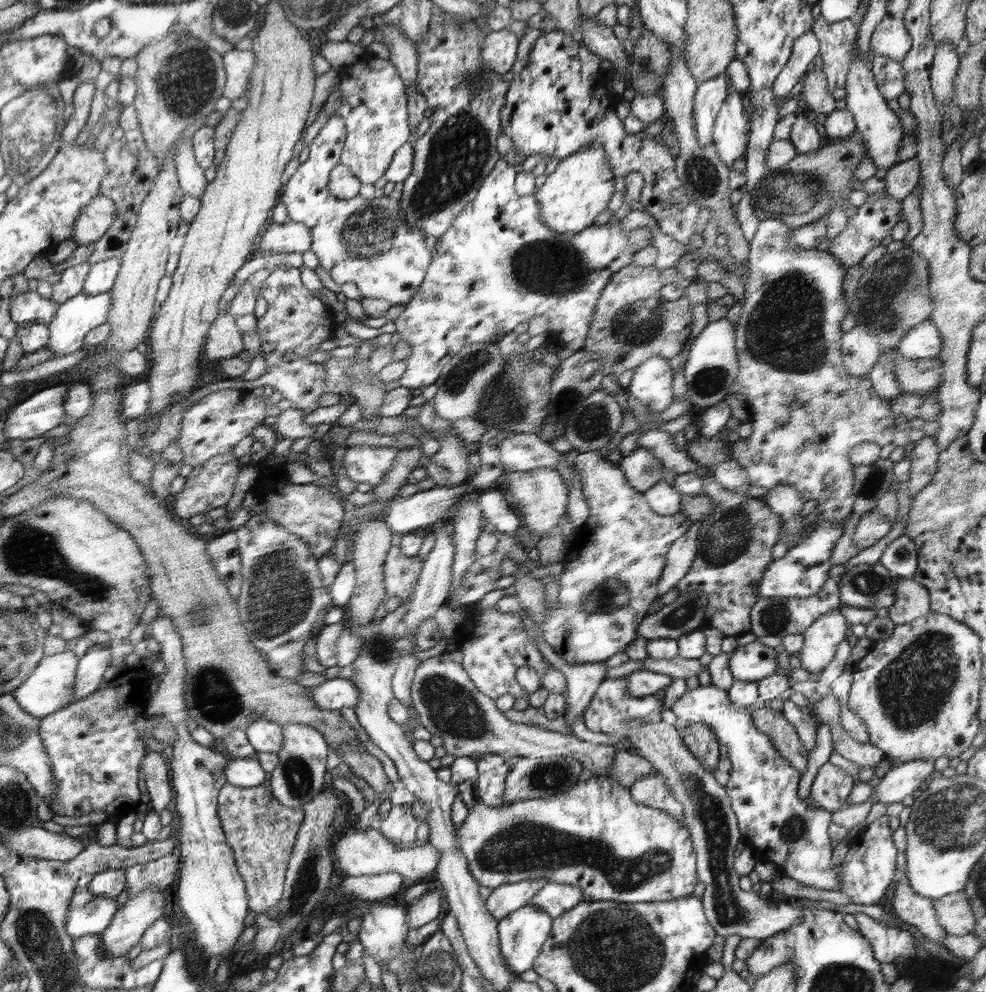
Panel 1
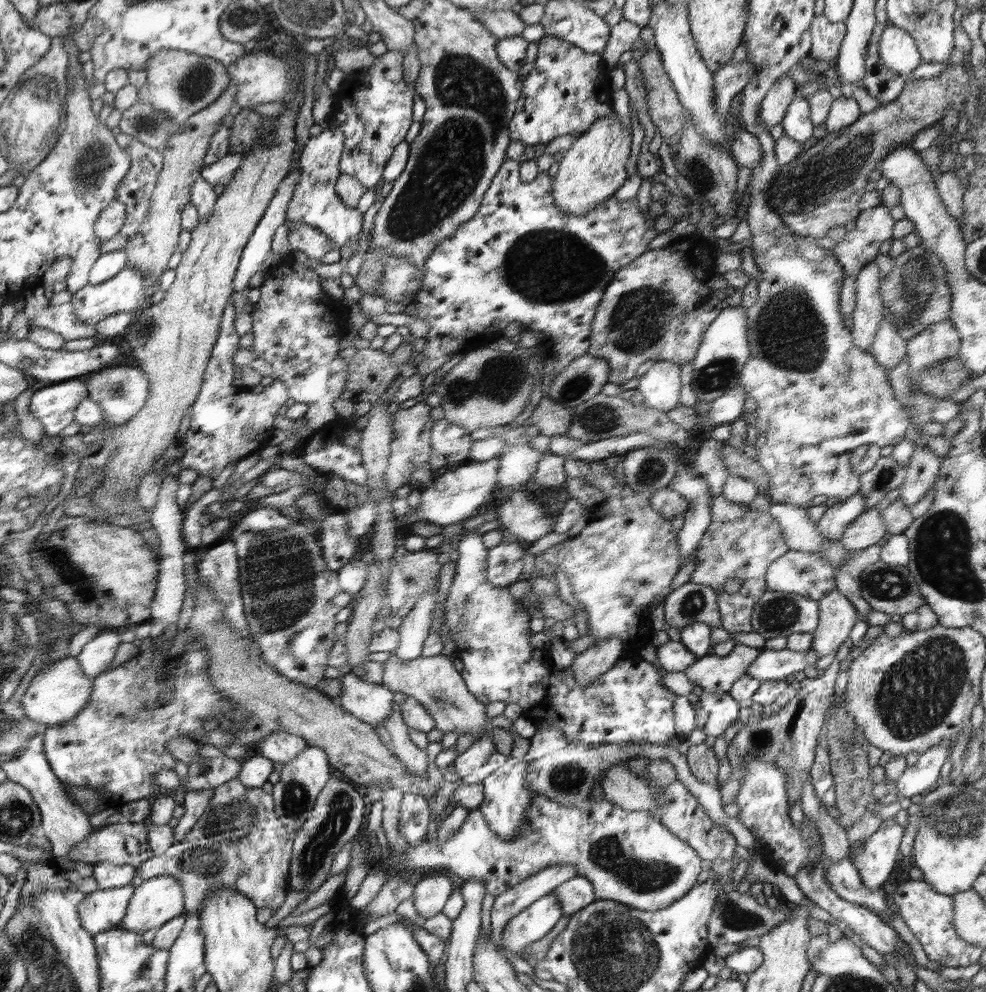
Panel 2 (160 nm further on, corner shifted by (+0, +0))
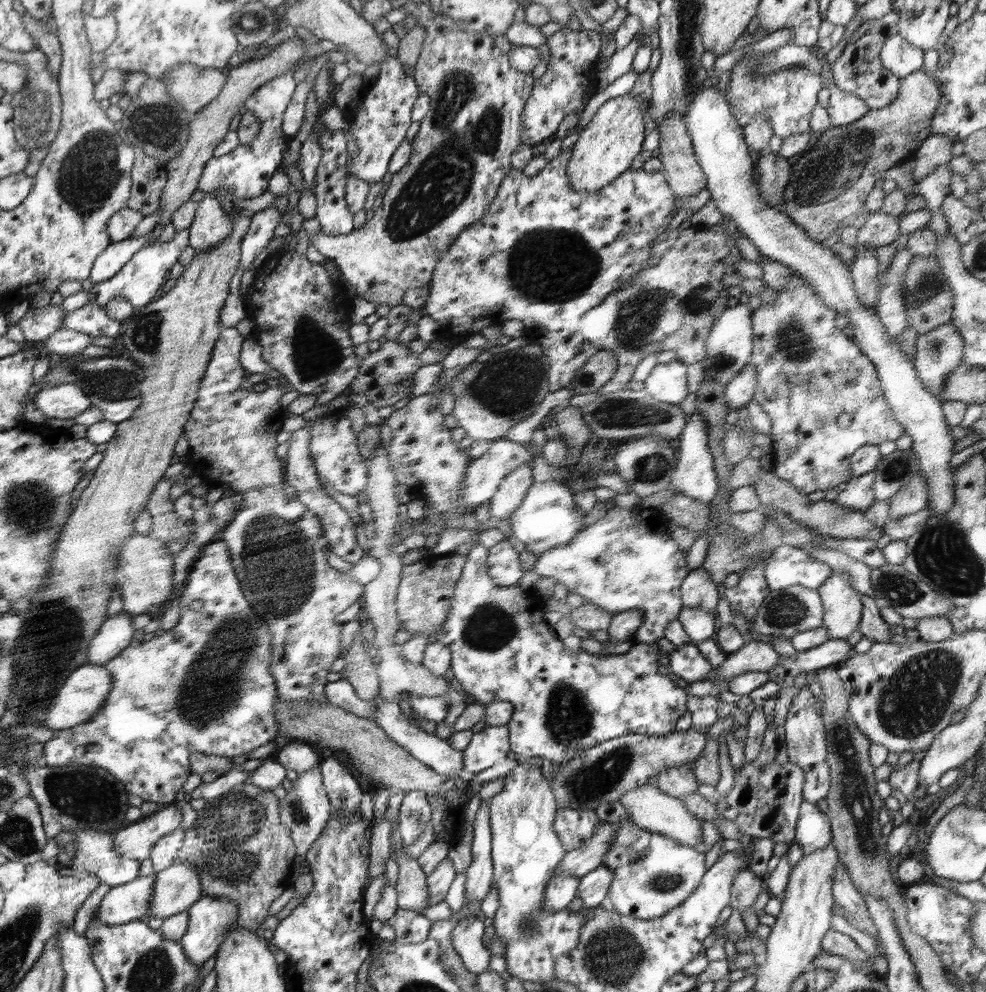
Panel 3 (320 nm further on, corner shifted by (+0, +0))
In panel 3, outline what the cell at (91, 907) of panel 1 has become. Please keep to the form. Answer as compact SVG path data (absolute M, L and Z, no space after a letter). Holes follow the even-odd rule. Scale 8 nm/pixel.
M155 873L138 876L126 885L112 887L94 913L94 922L116 926L141 921L151 908L156 877Z

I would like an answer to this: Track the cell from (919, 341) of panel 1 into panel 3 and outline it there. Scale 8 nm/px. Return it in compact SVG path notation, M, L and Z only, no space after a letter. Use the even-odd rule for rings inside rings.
M950 322L916 339L913 363L924 386L940 398L949 374L963 362L964 341Z

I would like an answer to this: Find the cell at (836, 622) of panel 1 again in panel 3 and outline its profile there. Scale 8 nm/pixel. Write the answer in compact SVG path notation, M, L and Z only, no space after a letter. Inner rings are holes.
M834 571L817 589L825 613L823 626L829 639L847 639L859 628L863 611L860 594L850 586L850 575Z

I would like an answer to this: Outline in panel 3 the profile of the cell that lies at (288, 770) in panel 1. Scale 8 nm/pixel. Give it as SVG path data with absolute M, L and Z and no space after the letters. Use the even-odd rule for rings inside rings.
M319 764L309 768L306 772L298 774L298 779L292 782L292 789L287 795L279 799L282 810L283 823L291 831L291 837L296 843L296 851L300 858L296 858L296 878L302 870L302 863L306 859L306 853L312 843L321 835L329 818L331 818L331 802L323 785Z

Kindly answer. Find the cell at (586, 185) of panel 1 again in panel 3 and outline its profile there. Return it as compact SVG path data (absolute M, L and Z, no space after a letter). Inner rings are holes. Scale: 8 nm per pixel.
M628 94L604 102L590 123L581 132L567 166L569 183L574 190L592 192L615 181L631 166L632 160L642 152L644 142L644 113L647 95Z

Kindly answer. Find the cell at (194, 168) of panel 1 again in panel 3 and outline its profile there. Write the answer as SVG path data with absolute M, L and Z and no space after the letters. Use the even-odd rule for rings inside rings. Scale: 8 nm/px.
M204 197L197 203L190 225L190 245L195 252L208 251L220 244L232 230L233 220L215 197Z

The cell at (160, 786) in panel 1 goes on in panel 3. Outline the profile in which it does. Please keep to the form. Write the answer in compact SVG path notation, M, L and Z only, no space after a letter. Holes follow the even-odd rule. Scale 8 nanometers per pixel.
M173 803L166 806L166 808L157 810L148 817L132 822L129 826L121 828L118 832L112 834L115 839L115 849L124 857L141 863L151 856L151 850L158 841L181 828L180 822L182 822L182 812Z

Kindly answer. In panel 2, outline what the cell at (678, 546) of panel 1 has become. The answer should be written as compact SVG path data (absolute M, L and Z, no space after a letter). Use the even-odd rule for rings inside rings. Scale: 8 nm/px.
M692 464L680 465L678 473L667 488L680 494L689 504L682 529L677 534L682 566L688 556L698 548L700 539L713 524L710 512L710 499L713 495L706 480L692 470Z

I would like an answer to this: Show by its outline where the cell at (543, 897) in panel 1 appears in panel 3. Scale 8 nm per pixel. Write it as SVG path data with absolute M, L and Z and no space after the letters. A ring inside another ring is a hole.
M600 865L581 876L577 896L582 898L584 909L593 909L608 899L608 887L611 886L613 872Z

